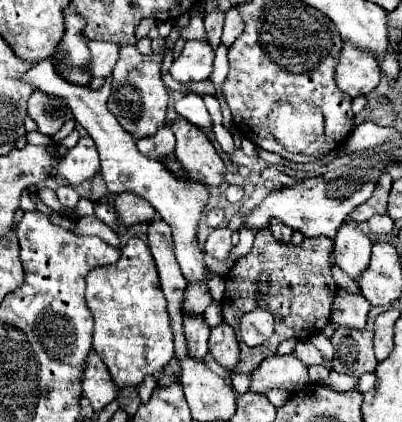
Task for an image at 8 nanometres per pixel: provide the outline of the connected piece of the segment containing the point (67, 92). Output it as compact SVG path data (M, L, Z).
M51 59L49 63L35 63L29 71L23 73L23 81L31 83L41 91L47 91L49 95L59 95L59 99L63 99L71 107L71 113L77 119L77 123L85 127L85 131L93 137L97 145L97 151L101 155L101 175L107 183L107 189L111 193L129 191L147 199L157 209L161 219L167 221L173 229L173 251L187 283L207 283L211 297L219 301L225 291L225 279L221 275L211 275L211 271L207 271L203 261L205 251L197 241L199 219L209 201L207 185L197 183L195 179L189 179L189 177L179 177L173 171L169 171L161 161L147 159L137 151L135 139L119 125L115 115L105 105L109 99L109 87L111 87L109 83L105 83L99 91L93 91L89 85L75 85L63 79L63 75L55 71Z

